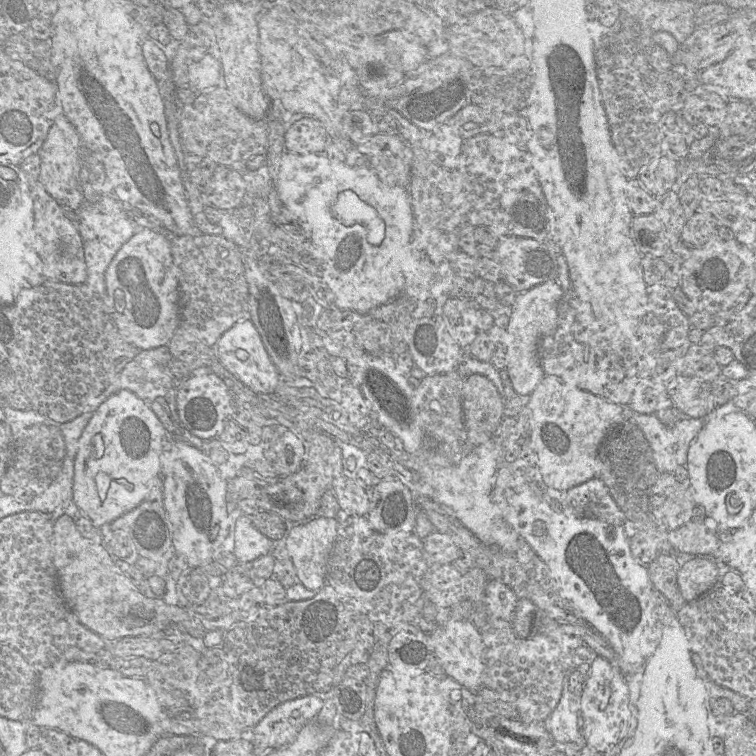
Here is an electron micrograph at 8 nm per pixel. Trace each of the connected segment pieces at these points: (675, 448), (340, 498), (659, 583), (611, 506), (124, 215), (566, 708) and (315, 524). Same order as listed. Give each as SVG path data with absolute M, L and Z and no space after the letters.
M627 409L631 420L644 433L659 473L673 473L678 466L686 466L689 446L703 428L704 419L683 417L673 425L664 425L654 414Z
M336 477L329 490L336 496L339 507L349 515L366 517L370 509L370 491L363 489L353 477Z
M661 553L649 565L648 573L655 590L660 592L676 613L685 603L678 586L681 561L678 554Z
M598 477L567 490L564 493L563 511L575 517L595 518L623 528L627 520Z
M103 195L98 201L83 200L73 206L75 210L66 210L66 216L77 226L84 247L84 257L87 268L86 284L90 286L105 287L106 270L112 259L139 229L130 218L130 207L119 199Z
M566 673L561 699L554 711L544 721L544 726L557 746L576 743L582 749L582 747L590 746L585 741L579 727L580 696L574 695L569 690L571 673Z
M312 517L288 529L286 548L295 567L298 582L309 590L319 591L326 583L326 563L337 531L337 523L330 517Z

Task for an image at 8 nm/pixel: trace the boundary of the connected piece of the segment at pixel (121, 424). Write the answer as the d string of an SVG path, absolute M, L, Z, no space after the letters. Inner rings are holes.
M122 389L96 409L79 440L75 459L73 498L67 513L80 533L103 545L100 529L137 507L149 494L151 483L161 476L162 455L172 439L153 410L135 393Z

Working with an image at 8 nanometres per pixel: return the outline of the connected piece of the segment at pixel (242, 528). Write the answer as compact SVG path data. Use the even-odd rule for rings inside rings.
M238 508L230 509L229 525L235 537L233 553L239 563L246 563L269 553L274 542L255 528L248 517L240 514L243 513Z

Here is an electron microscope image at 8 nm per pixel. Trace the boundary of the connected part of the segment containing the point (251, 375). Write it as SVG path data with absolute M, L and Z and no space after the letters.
M251 319L235 323L222 334L217 343L217 357L221 364L242 383L258 394L272 393L276 389L280 373L272 362L261 336Z

